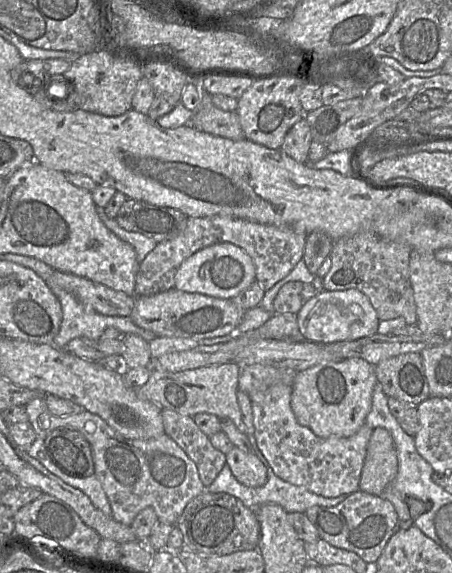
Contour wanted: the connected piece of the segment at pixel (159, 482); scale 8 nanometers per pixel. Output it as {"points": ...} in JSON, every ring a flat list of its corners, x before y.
{"points":[[43,397,31,400,24,408,40,438,45,439,49,432,60,427,78,430,85,436,92,449,95,475,111,505,112,518,123,525,131,526,140,511,151,507,158,520,176,526,188,502,206,488,195,463,166,433,146,440,127,439,100,416,85,410,66,417,52,415]]}

